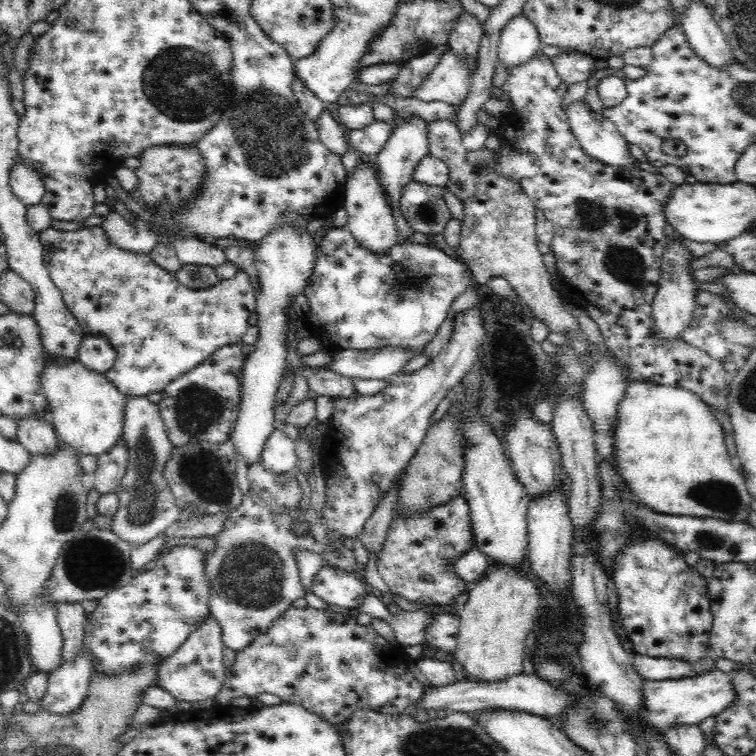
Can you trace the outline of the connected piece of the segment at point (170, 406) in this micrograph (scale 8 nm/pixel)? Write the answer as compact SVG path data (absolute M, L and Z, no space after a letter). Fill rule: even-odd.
M230 344L216 350L198 367L186 372L183 376L169 383L161 392L160 417L164 423L166 434L174 447L186 445L191 441L219 444L231 438L236 418L236 406L240 402L241 390L238 385L238 374L243 367L245 357L242 344Z

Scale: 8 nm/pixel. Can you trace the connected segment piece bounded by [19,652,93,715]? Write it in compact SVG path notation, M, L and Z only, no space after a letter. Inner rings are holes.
M80 652L76 660L54 669L47 676L46 690L36 702L24 699L19 708L26 713L50 712L59 715L77 711L87 697L92 663Z

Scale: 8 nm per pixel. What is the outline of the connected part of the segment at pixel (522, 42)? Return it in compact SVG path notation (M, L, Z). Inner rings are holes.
M520 14L510 17L500 30L497 55L506 68L512 68L530 60L542 46L536 25L527 16Z

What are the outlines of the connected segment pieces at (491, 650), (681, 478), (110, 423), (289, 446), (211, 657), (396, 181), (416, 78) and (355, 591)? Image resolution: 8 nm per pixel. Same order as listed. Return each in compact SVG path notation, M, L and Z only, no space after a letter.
M490 567L490 570L475 585L468 589L468 601L458 613L458 640L452 656L466 671L468 680L478 680L495 683L506 680L524 672L524 650L528 634L534 628L534 620L539 616L540 594L538 584L532 578L526 578L522 572L510 573L500 567Z
M625 374L626 389L616 406L612 428L615 448L612 468L623 485L640 503L654 512L672 516L715 518L737 523L747 522L752 497L748 494L744 476L724 446L722 427L710 413L708 405L696 393L682 388L652 385Z
M48 357L41 373L43 389L50 421L57 439L70 445L80 455L108 453L123 434L126 397L105 378L102 373L93 373L85 368L80 358L74 361L54 360Z
M275 428L270 432L267 442L261 453L261 461L267 470L284 474L284 472L296 471L296 442Z
M210 616L204 621L204 624L188 635L184 644L175 650L172 656L166 657L158 664L156 685L166 689L166 692L177 701L186 701L192 704L214 698L220 692L227 677L225 673L227 666L222 662L223 650L224 645L218 621Z
M415 115L408 116L408 118L404 118L404 120L394 128L384 148L374 158L381 185L391 202L393 215L396 219L395 223L399 236L398 241L401 242L408 242L406 236L413 230L408 227L406 219L402 217L402 213L400 213L400 209L398 209L398 198L400 198L400 190L402 190L408 182L412 181L412 172L414 172L416 164L429 153L429 140L427 134L428 124L425 120Z
M447 42L434 46L430 50L411 58L400 68L400 72L395 76L395 81L389 90L389 94L394 96L412 97L416 86L428 76L434 67L440 62L446 53L450 52Z
M323 566L311 581L308 593L317 595L326 604L336 604L347 609L357 609L367 596L363 580L341 568Z

